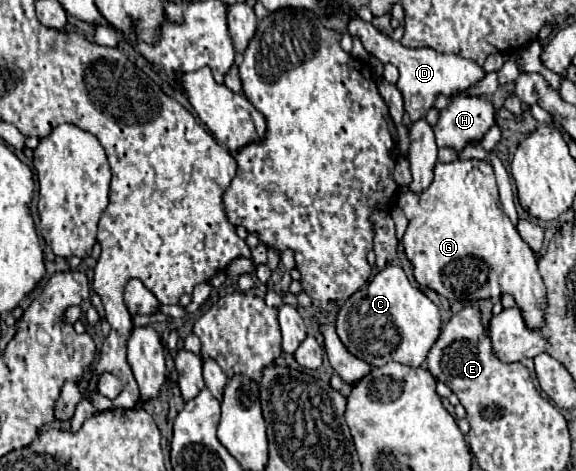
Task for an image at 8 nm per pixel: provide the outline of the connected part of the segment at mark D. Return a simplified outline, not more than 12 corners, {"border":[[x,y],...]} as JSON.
{"border":[[351,18],[349,34],[397,66],[411,122],[487,74],[461,56],[403,48]]}

